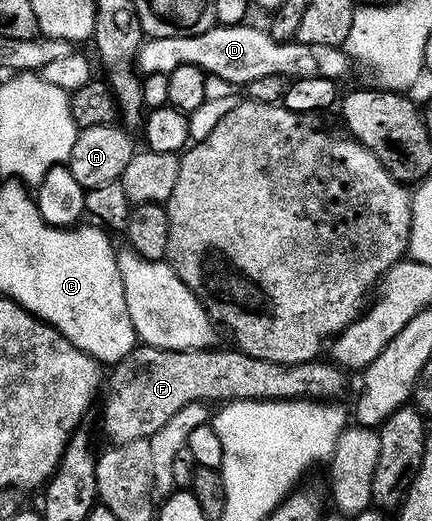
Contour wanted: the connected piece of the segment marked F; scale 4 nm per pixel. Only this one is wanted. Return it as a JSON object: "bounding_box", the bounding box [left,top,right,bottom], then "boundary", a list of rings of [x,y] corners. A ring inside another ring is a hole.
{"bounding_box":[102,346,343,444],"boundary":[[[149,346],[131,347],[130,353],[113,365],[106,405],[102,408],[102,428],[110,442],[127,444],[133,440],[149,440],[184,406],[198,401],[334,398],[342,388],[343,369],[330,362],[322,364],[321,359],[306,364],[273,364],[252,358],[230,346],[217,348],[164,350]]]}

